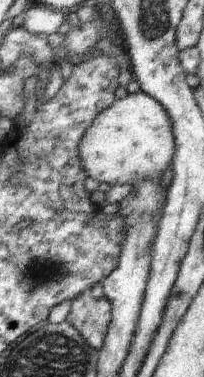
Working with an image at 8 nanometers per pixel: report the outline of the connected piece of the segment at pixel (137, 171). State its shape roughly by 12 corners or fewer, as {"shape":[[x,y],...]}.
{"shape":[[142,91],[102,111],[80,142],[99,184],[162,180],[176,141]]}

